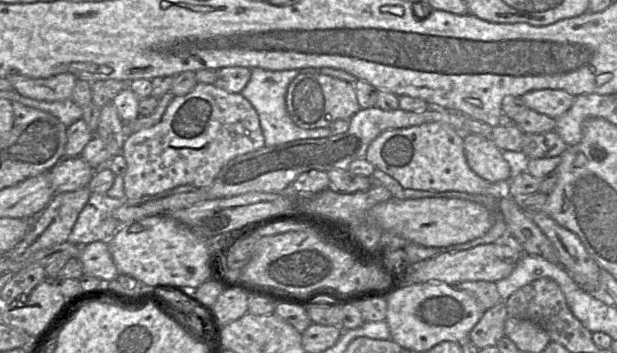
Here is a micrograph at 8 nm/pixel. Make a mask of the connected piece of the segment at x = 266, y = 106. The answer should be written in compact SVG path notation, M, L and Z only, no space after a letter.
M259 67L251 68L250 80L240 93L252 104L259 116L261 130L265 139L265 146L274 146L300 139L324 138L332 135L329 127L304 129L295 124L291 119L286 109L286 92L291 81L301 73L329 75L353 84L358 80L354 75L344 70L329 67L308 67L280 71L271 71Z

